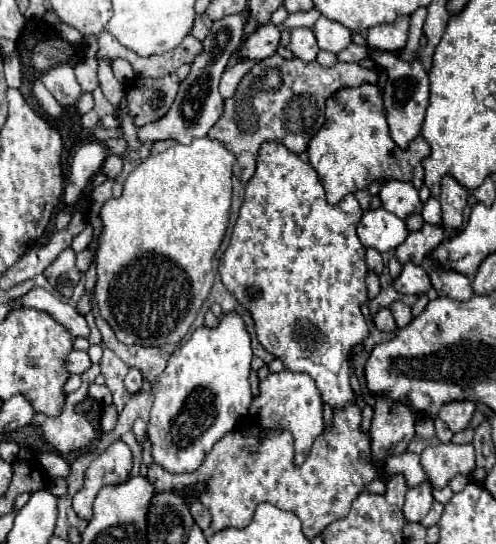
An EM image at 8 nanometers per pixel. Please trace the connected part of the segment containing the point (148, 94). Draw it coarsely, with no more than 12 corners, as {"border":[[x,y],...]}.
{"border":[[177,74],[137,76],[125,90],[129,116],[145,126],[165,116]]}

